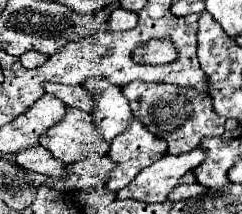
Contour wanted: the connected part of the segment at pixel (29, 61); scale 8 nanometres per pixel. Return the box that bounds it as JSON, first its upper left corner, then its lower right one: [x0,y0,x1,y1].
[19,51,49,69]

